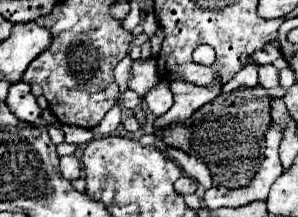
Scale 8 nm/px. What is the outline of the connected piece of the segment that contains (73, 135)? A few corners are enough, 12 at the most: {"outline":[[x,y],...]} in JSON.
{"outline":[[62,127],[66,141],[86,145],[92,131],[82,127]]}

